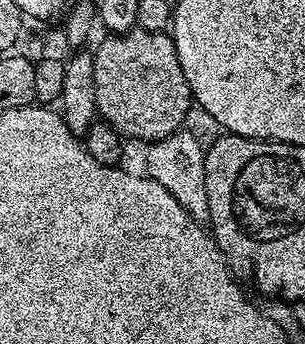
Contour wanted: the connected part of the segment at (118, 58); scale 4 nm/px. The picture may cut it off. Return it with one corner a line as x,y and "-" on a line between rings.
137,27
127,33
103,36
94,54
94,82
98,116
105,124
112,126
123,137
134,141
153,143
171,136
183,128
192,108
192,94
188,79
184,79
184,67
176,55
173,36
169,32
153,33

